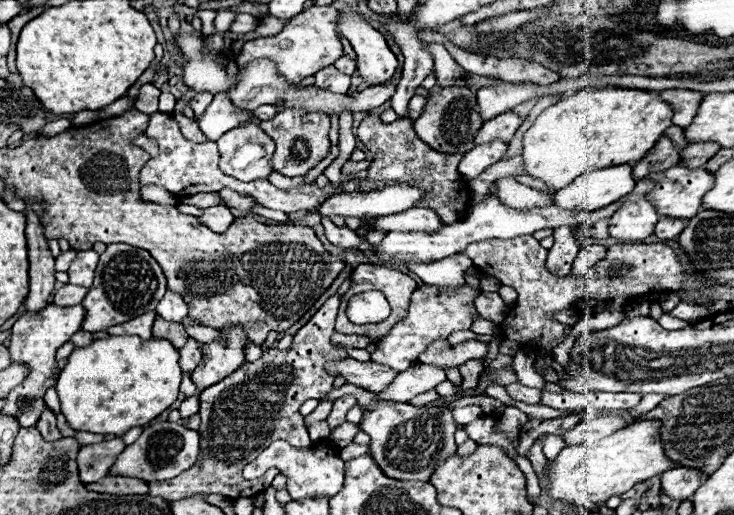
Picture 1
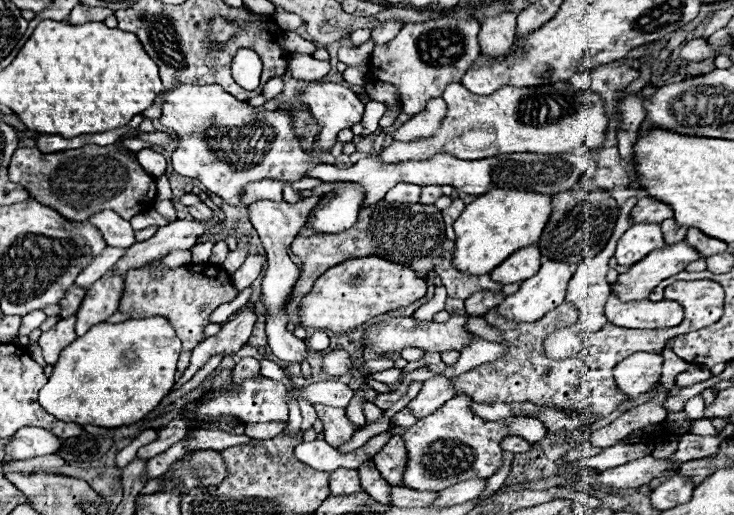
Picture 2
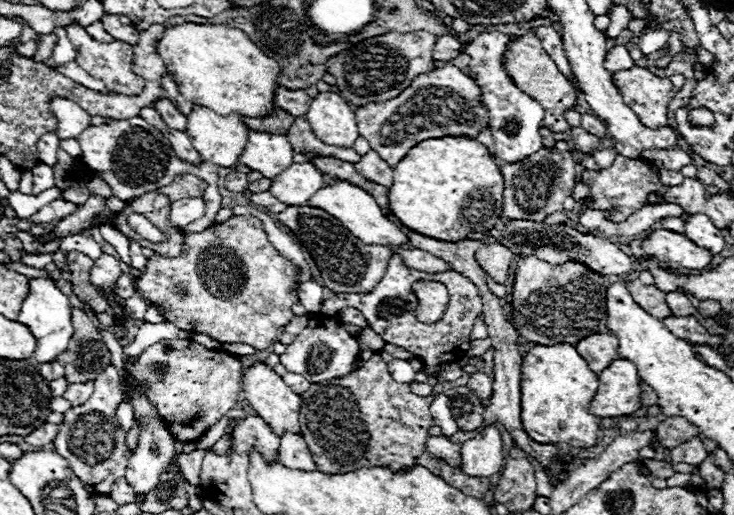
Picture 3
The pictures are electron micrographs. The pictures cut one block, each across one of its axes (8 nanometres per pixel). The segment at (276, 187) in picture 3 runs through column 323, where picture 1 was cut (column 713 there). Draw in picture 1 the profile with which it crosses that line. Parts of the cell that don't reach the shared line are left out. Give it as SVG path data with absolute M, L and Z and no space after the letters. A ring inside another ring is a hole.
M682 164L672 166L662 174L650 176L656 182L652 200L660 216L690 220L702 210L702 196L714 188L716 178L706 168L686 168Z

